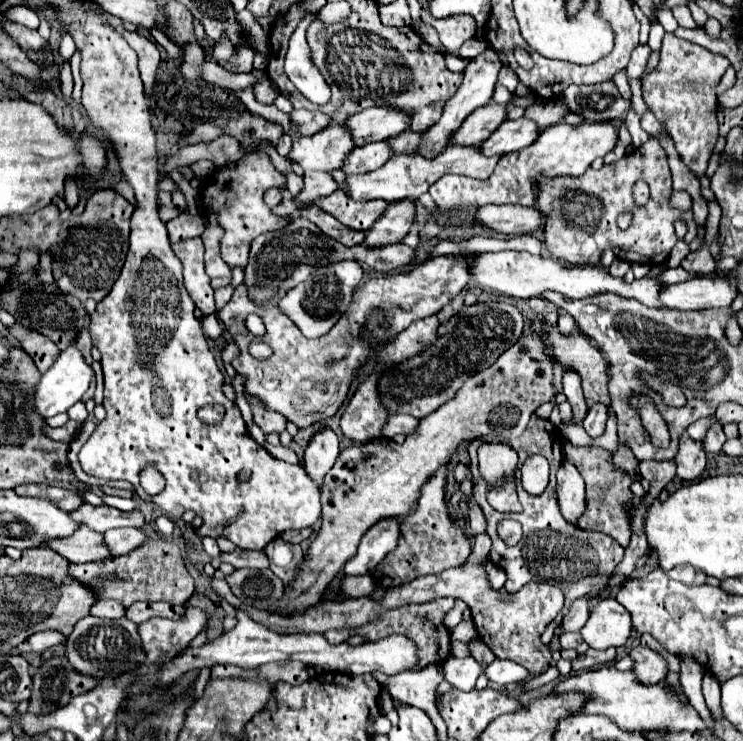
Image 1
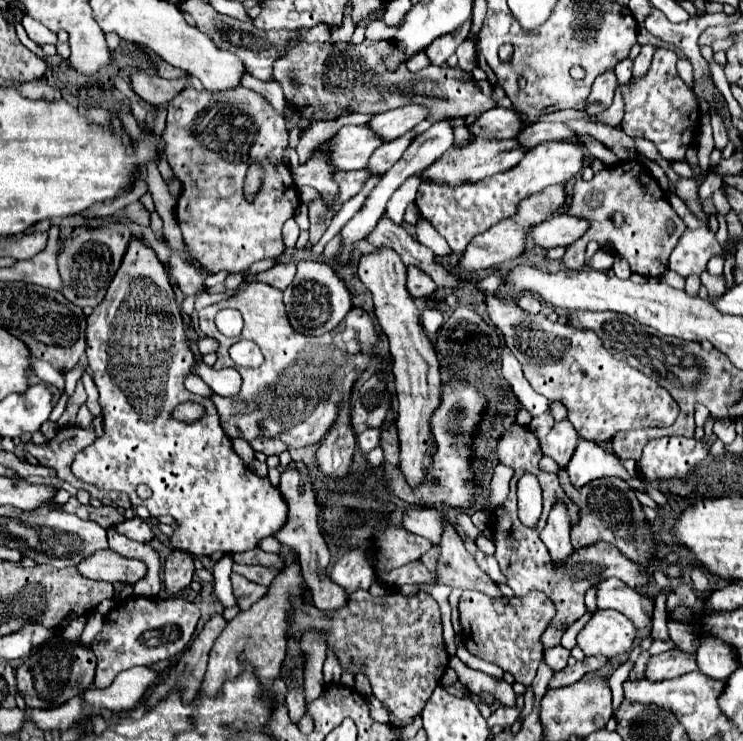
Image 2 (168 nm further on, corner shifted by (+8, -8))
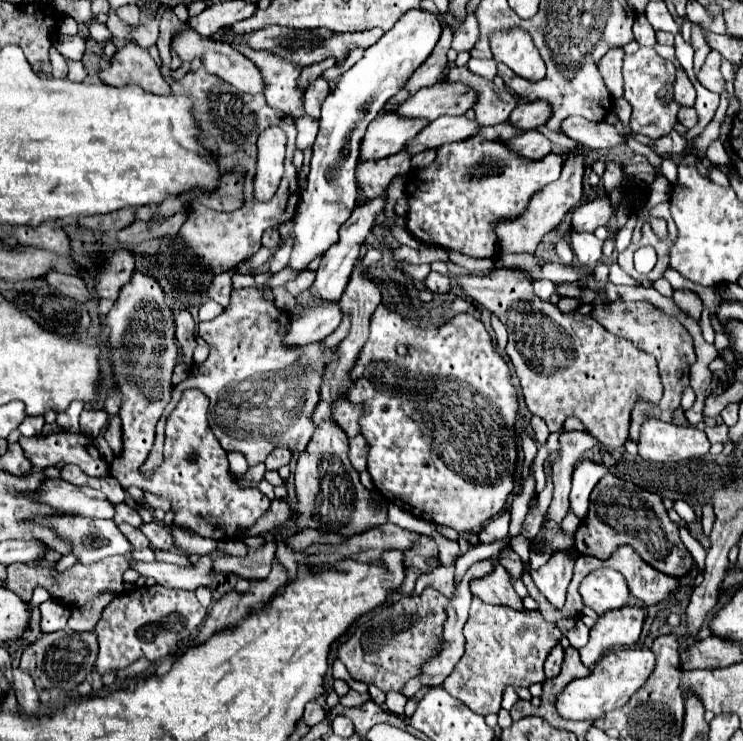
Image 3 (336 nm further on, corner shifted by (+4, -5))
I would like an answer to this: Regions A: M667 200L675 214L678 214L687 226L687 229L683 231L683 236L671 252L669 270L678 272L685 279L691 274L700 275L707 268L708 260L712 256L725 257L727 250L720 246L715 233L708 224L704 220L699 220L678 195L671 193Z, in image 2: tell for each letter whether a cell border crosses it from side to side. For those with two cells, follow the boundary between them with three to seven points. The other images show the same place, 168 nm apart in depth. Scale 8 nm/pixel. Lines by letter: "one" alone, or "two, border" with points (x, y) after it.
A: one

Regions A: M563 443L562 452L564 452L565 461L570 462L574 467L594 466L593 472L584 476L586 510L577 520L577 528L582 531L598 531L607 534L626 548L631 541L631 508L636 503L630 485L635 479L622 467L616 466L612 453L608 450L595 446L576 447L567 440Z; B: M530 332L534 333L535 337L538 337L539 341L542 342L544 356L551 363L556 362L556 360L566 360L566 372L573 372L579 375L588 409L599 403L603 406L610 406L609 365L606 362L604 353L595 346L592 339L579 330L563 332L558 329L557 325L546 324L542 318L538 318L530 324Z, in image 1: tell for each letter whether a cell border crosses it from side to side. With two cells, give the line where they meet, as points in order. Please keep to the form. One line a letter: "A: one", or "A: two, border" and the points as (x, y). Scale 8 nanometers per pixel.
A: one
B: one

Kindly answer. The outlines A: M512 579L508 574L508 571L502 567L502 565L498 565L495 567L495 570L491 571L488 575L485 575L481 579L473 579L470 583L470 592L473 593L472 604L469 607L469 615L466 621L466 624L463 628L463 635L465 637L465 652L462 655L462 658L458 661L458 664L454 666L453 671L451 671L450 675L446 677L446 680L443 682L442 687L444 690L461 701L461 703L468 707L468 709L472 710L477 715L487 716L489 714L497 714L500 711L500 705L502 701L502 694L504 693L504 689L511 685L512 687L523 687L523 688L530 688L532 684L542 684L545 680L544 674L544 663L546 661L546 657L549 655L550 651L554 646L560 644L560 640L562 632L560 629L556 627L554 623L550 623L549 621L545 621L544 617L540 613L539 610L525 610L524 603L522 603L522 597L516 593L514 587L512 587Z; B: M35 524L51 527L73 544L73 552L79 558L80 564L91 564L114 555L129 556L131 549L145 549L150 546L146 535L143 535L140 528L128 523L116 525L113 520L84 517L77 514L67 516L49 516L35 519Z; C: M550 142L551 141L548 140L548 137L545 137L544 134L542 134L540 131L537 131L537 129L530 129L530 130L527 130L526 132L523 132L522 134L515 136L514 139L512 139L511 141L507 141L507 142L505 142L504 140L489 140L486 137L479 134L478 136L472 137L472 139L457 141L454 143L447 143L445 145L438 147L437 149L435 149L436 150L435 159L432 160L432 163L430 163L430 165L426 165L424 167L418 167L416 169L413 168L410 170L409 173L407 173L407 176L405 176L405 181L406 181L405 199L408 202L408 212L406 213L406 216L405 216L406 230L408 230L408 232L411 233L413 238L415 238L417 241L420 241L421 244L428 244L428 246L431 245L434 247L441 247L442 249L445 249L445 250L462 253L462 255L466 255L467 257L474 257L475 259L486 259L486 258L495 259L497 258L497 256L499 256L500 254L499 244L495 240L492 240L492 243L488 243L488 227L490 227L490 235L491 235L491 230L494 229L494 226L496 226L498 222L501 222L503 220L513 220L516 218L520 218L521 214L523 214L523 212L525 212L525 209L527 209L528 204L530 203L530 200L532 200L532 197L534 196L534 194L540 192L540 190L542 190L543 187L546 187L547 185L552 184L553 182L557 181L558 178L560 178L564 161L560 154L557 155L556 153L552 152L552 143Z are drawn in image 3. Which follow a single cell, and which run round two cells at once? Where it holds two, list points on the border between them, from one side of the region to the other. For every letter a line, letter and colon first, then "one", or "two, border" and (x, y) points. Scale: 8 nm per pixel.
A: two, border (473, 596), (478, 596), (491, 604), (505, 605), (516, 610), (524, 610)
B: two, border (119, 526), (118, 529), (127, 538), (132, 547)
C: two, border (507, 142), (506, 144), (522, 157), (537, 160), (549, 152), (552, 153)

